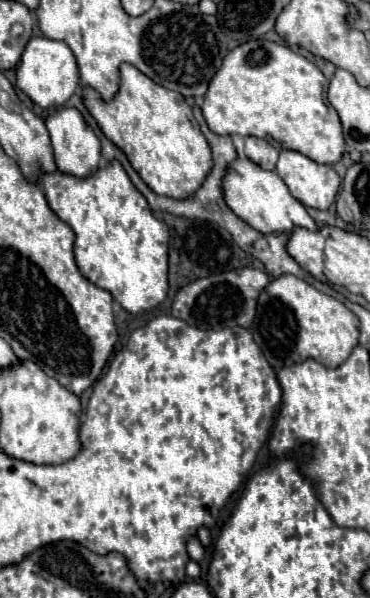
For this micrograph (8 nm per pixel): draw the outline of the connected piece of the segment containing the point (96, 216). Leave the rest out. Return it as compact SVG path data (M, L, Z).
M109 163L87 179L77 179L55 171L53 175L41 175L41 185L45 189L49 207L73 229L77 267L93 285L109 291L127 313L143 313L163 303L167 297L169 227L153 217L147 201L135 189L121 163Z

